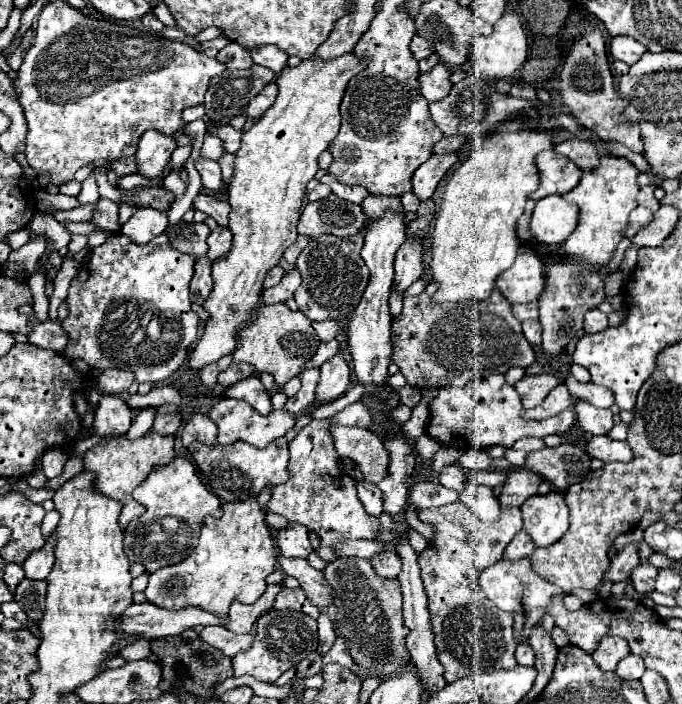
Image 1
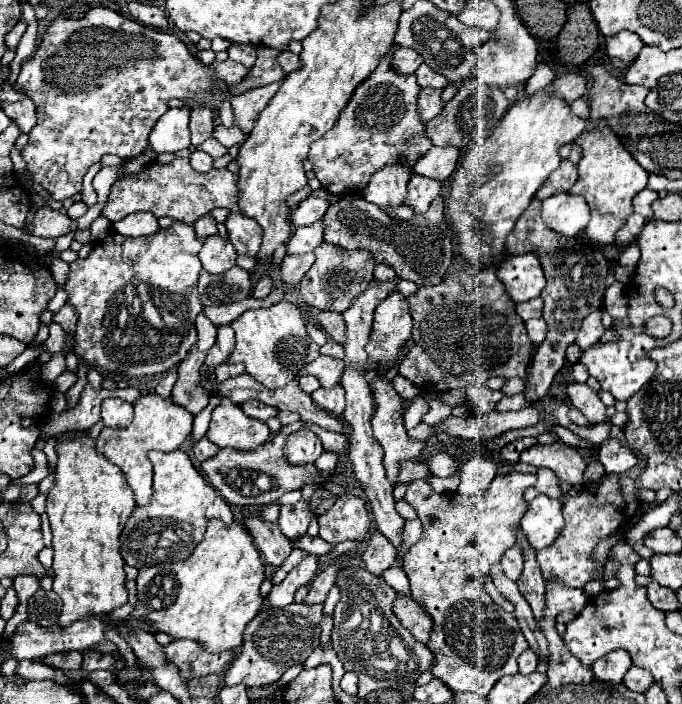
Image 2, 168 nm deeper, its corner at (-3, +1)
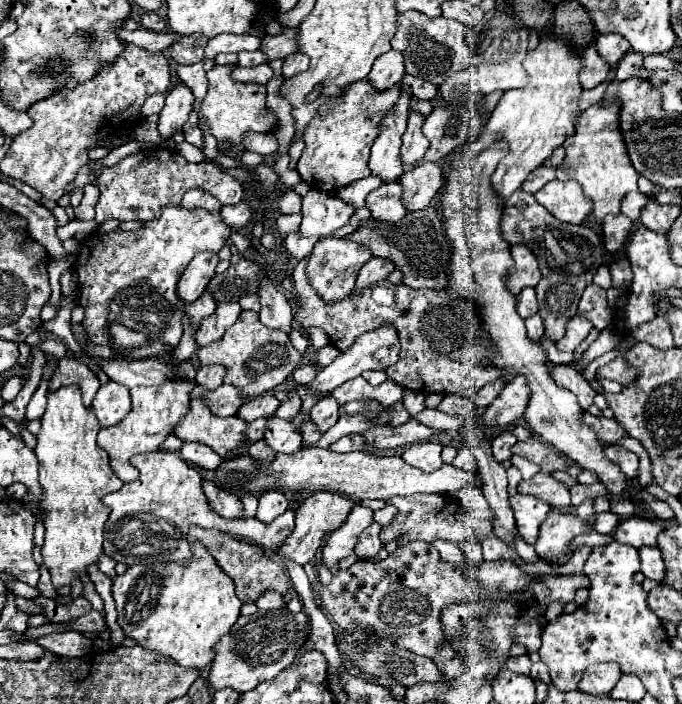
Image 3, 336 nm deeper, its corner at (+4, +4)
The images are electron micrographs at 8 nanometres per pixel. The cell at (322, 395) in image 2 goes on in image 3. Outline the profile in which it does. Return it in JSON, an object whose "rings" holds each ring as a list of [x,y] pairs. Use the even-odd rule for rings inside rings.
{"rings":[[[331,396],[317,400],[317,404],[311,408],[311,420],[321,434],[325,434],[333,424],[337,424],[337,418],[339,418],[339,404]]]}

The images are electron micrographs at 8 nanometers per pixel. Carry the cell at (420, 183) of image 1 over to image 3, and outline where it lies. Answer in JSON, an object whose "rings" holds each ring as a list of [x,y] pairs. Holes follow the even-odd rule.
{"rings":[[[389,182],[381,184],[365,198],[365,206],[371,212],[371,218],[377,222],[399,222],[405,216],[405,206],[401,204],[401,184]]]}

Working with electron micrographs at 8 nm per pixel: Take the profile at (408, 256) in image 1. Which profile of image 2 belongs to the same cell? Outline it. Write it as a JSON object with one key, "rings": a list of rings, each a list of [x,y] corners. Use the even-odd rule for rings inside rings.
{"rings":[[[396,289],[374,311],[374,325],[366,347],[370,357],[366,369],[374,369],[378,363],[392,367],[398,359],[398,349],[410,339],[410,331],[412,317],[408,311],[408,301]]]}

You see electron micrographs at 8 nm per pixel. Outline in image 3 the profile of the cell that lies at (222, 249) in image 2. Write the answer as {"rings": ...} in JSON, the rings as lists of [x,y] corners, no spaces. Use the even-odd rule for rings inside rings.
{"rings":[[[201,252],[197,254],[189,266],[185,268],[179,284],[177,284],[177,296],[185,302],[191,304],[201,296],[201,292],[207,288],[209,280],[215,276],[215,266],[219,264],[217,254],[211,252]]]}

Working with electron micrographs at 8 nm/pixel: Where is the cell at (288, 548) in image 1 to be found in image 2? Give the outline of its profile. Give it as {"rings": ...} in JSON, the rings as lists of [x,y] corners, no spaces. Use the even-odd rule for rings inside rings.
{"rings":[[[300,499],[296,505],[282,505],[280,507],[280,519],[278,525],[284,531],[284,535],[292,541],[292,539],[300,539],[300,535],[306,533],[310,519],[312,519],[312,509],[310,505]]]}

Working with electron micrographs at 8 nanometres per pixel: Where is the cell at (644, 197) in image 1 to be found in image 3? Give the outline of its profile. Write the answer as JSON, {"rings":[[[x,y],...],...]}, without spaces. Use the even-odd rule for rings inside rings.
{"rings":[[[629,192],[629,194],[625,196],[623,204],[621,204],[621,214],[629,216],[633,222],[637,222],[639,212],[641,212],[641,208],[643,208],[647,202],[649,202],[649,198],[647,198],[645,194],[641,194],[641,192]]]}

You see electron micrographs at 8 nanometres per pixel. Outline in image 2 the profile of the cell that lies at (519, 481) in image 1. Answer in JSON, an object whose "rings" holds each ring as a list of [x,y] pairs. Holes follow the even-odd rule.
{"rings":[[[540,467],[540,469],[536,471],[536,477],[538,477],[536,485],[532,485],[532,487],[528,487],[528,489],[524,491],[524,499],[526,499],[528,503],[530,503],[536,495],[540,495],[540,493],[544,493],[544,495],[548,495],[548,497],[560,497],[560,495],[562,495],[562,491],[560,491],[560,481],[558,481],[556,475],[552,475],[552,471]]]}

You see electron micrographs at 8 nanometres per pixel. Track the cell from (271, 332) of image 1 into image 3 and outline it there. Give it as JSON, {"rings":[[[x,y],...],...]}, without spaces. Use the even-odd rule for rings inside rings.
{"rings":[[[243,310],[239,314],[239,320],[227,328],[221,342],[217,340],[217,344],[199,348],[197,356],[203,366],[207,364],[225,366],[227,374],[223,384],[235,386],[241,392],[243,400],[251,400],[283,384],[301,362],[301,356],[289,342],[289,336],[281,330],[269,330],[263,324],[259,324],[257,312],[251,312],[251,310]]]}

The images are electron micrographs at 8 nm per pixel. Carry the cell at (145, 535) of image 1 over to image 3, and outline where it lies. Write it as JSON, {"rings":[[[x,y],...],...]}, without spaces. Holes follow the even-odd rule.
{"rings":[[[151,452],[133,456],[131,462],[139,470],[135,482],[123,484],[121,490],[103,496],[105,506],[111,508],[111,516],[105,522],[105,542],[103,550],[115,562],[133,566],[137,562],[147,562],[147,558],[157,558],[165,562],[183,562],[191,558],[191,548],[187,542],[189,526],[215,528],[237,538],[249,538],[265,548],[281,546],[295,526],[295,512],[287,510],[271,524],[263,524],[257,518],[237,518],[227,520],[217,516],[201,490],[201,474],[181,460],[175,452]]]}

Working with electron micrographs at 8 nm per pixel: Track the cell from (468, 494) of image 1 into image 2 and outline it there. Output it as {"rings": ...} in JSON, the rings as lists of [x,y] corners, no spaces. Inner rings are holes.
{"rings":[[[474,455],[466,465],[462,465],[460,469],[460,485],[458,485],[458,493],[462,495],[484,495],[492,483],[492,479],[496,477],[496,463],[488,461],[482,455]]]}

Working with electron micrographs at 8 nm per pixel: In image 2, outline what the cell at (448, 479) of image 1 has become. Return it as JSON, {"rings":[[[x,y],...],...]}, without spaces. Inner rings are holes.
{"rings":[[[446,453],[434,455],[428,465],[430,465],[432,475],[436,475],[436,477],[450,477],[450,475],[454,475],[454,473],[458,471],[458,467],[460,467],[458,461],[452,459],[452,457],[446,455]]]}

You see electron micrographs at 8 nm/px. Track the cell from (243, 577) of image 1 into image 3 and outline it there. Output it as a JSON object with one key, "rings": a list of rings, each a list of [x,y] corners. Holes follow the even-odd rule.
{"rings":[[[193,542],[191,560],[181,562],[155,562],[155,564],[135,564],[129,566],[123,576],[113,580],[113,598],[117,606],[117,622],[123,634],[143,646],[149,652],[157,652],[161,656],[169,656],[175,664],[189,670],[203,670],[213,662],[213,646],[225,632],[231,630],[235,620],[239,618],[239,610],[243,602],[235,594],[233,580],[217,568],[215,558],[207,552],[201,542]]]}

